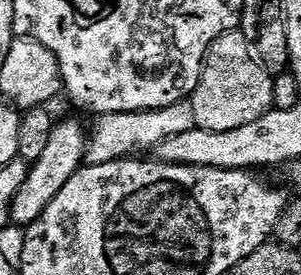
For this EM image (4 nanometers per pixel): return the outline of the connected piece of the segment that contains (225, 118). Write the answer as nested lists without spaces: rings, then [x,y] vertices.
[[[240,30],[223,33],[211,42],[197,88],[191,97],[197,127],[222,132],[248,126],[250,122],[263,118],[263,114],[274,107],[273,81],[274,77],[257,60],[251,42],[247,42]]]

